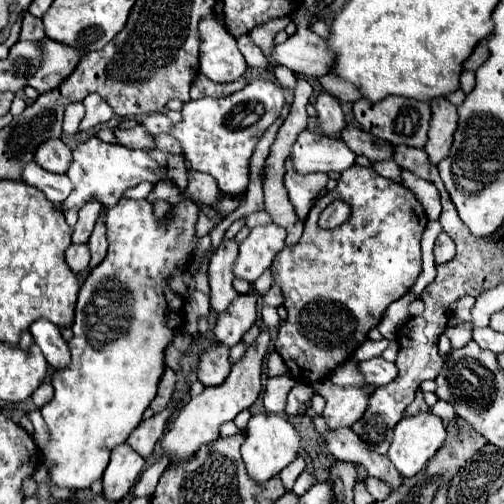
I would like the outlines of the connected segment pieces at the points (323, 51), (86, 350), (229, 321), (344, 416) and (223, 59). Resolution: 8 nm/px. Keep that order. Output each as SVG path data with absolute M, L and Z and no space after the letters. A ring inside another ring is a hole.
M305 6L291 16L291 20L297 26L295 36L287 38L283 44L273 46L269 60L289 68L295 74L319 78L331 72L333 54L329 52L325 40L309 28L309 18L311 12Z
M119 198L119 202L111 208L105 210L105 220L107 220L107 240L109 240L109 252L107 252L107 258L103 264L99 264L89 276L87 280L83 282L81 290L79 290L79 300L77 300L77 308L75 308L75 322L73 322L73 338L69 340L69 350L71 350L71 364L65 366L63 370L55 370L53 372L53 388L55 388L55 396L51 402L47 402L43 408L41 408L41 414L49 426L49 440L45 444L45 448L41 448L41 454L43 454L43 462L45 464L53 464L49 468L49 476L53 480L55 486L59 488L67 488L67 490L81 490L81 488L89 488L95 480L99 480L109 464L109 452L111 448L115 448L117 444L125 442L127 436L139 426L141 418L143 418L143 412L145 408L151 404L151 400L155 398L157 394L157 384L159 384L159 378L163 374L163 350L165 346L171 342L173 338L173 332L175 328L179 328L183 324L183 318L181 314L173 312L169 308L169 302L183 302L181 296L177 296L175 292L171 292L165 284L165 278L171 276L171 274L177 274L177 272L183 272L191 254L187 254L187 250L191 250L191 238L195 238L195 222L197 222L197 214L199 214L199 208L195 202L191 200L183 200L175 206L175 222L171 222L171 226L159 226L159 222L155 222L151 218L151 204L147 200L127 200L127 198Z
M249 294L239 296L233 302L231 310L223 318L219 318L217 324L215 324L215 330L213 332L215 332L217 344L223 344L223 346L231 348L237 342L241 342L243 334L257 320L257 308L255 308L255 304L257 304L257 298L255 296L249 296Z
M329 378L311 382L311 388L325 398L323 418L331 428L343 428L357 422L371 400L365 386L339 386Z
M213 12L199 22L199 70L215 82L231 82L247 70L247 62L237 50L235 38Z

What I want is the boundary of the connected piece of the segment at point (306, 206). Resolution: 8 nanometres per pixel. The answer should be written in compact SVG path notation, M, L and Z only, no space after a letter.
M287 160L287 174L285 174L285 188L289 192L289 198L291 198L291 204L295 206L295 212L301 220L305 220L307 212L311 210L313 206L313 200L315 196L325 188L327 184L327 174L307 174L307 176L301 176L301 174L295 174L291 162Z

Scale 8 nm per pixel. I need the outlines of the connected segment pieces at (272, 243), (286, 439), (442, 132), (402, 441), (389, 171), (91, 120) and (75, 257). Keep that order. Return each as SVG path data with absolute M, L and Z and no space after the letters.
M273 222L253 228L239 246L235 276L253 284L271 266L275 254L285 246L285 238L287 230Z
M271 412L251 416L247 430L245 430L245 442L241 446L241 456L251 478L255 478L257 482L265 482L267 478L279 474L297 456L299 440L301 438L297 430L283 416L271 414Z
M447 98L431 100L431 110L433 110L433 118L431 118L429 142L427 142L425 150L431 158L431 162L439 164L443 158L447 158L447 154L451 150L459 112Z
M431 412L405 416L393 430L387 456L405 478L413 478L443 446L445 436L445 424Z
M379 160L379 162L373 162L373 168L377 170L377 174L383 174L385 178L391 178L393 182L401 182L401 178L399 178L399 166L395 164L395 162L391 162L391 160Z
M89 94L85 100L83 100L83 104L85 104L85 108L87 108L87 114L85 114L85 118L83 118L83 122L81 122L81 130L87 130L87 128L91 128L91 126L95 126L95 124L99 124L99 122L107 122L107 120L111 120L113 116L115 116L115 112L113 112L113 108L107 104L107 100L105 98L101 98L99 94Z
M71 244L65 252L67 256L67 264L69 268L75 272L75 274L81 274L85 268L87 268L87 262L89 262L89 250L87 250L87 244Z

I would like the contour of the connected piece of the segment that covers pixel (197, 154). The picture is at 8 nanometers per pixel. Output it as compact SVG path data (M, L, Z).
M251 80L243 90L233 92L229 96L199 98L199 100L191 100L191 102L183 104L181 122L173 124L169 134L179 140L181 148L183 148L183 158L187 160L187 164L191 168L211 174L217 180L221 192L231 194L231 196L241 196L241 194L245 194L245 190L249 186L249 158L253 154L253 148L257 146L263 132L279 118L283 104L285 104L285 100L283 100L283 90L279 84L273 84L269 80Z

